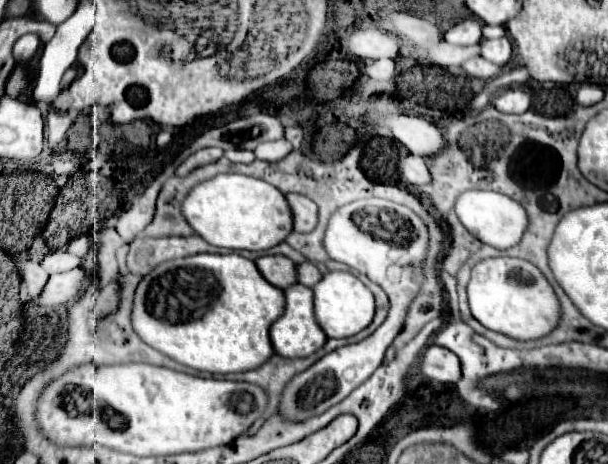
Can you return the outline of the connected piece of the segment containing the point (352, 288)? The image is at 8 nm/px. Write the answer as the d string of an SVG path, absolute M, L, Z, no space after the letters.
M333 270L321 276L313 290L313 310L315 320L327 334L327 338L349 338L369 326L375 314L375 302L369 288L349 272Z

